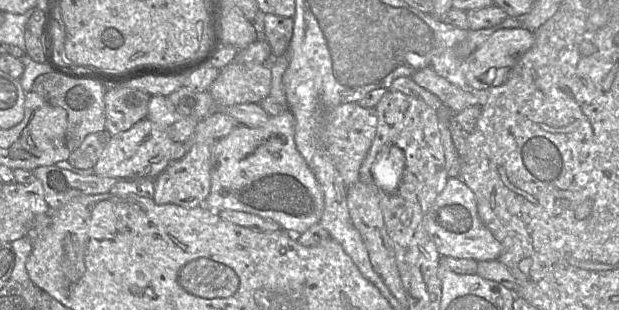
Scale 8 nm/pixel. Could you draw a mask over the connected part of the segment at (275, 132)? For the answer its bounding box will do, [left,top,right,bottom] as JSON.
[202,51,324,235]

